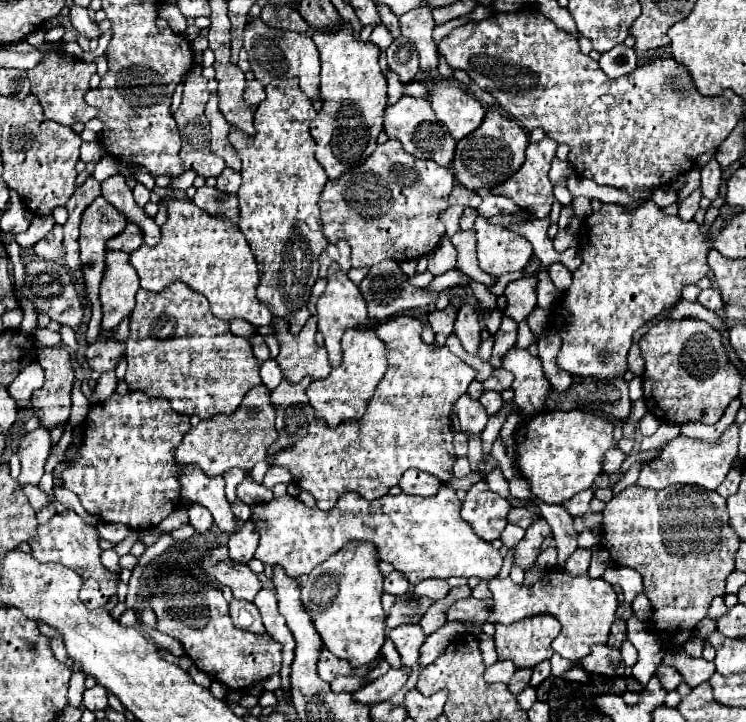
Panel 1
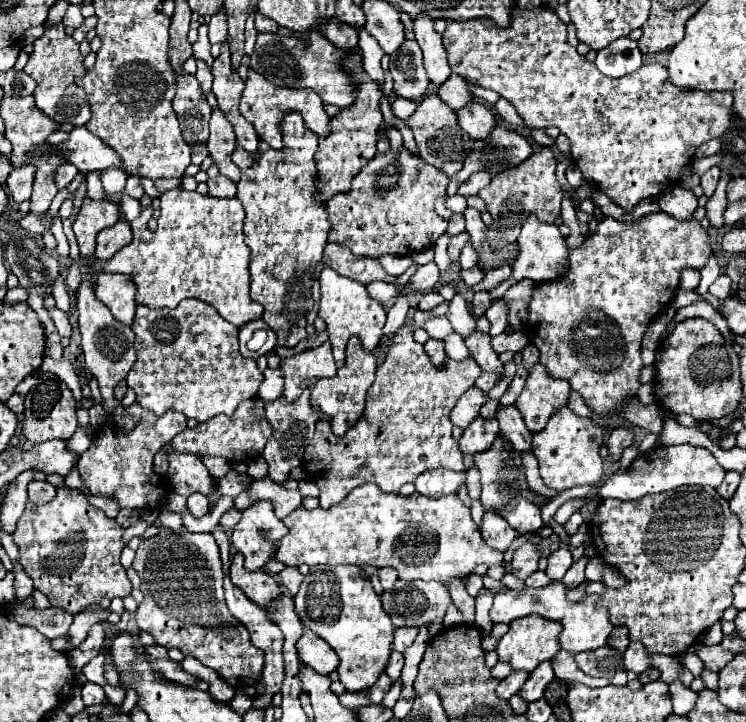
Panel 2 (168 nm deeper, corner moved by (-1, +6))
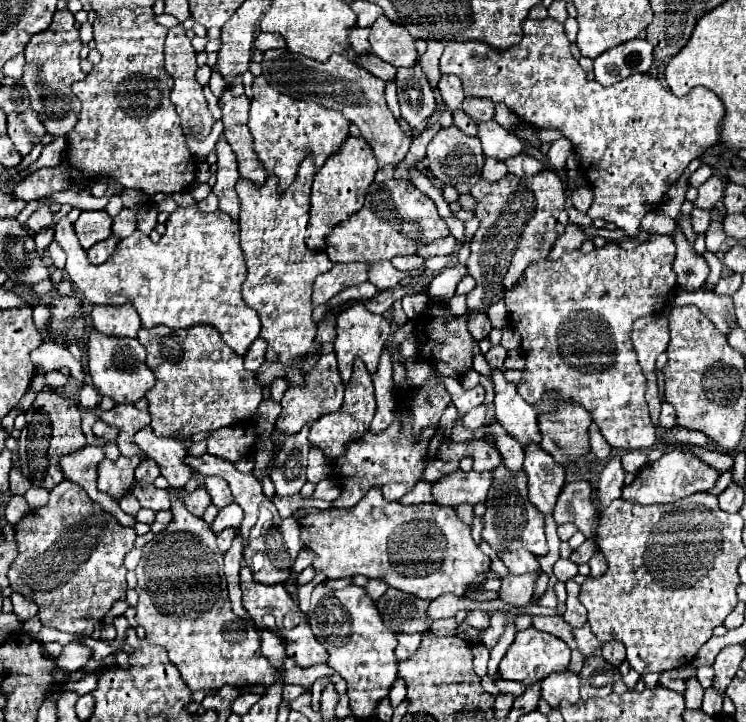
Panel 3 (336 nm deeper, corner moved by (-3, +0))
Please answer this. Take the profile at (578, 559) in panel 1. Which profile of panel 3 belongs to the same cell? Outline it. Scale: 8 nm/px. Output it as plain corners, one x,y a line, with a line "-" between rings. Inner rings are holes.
569,580
567,584
567,594
569,594
569,598
567,598
567,610
565,610
565,614
563,614
563,618
565,618
565,622
569,622
571,626
583,626
585,622
587,622
587,610
583,608
583,604
579,602
579,584
575,582
575,580

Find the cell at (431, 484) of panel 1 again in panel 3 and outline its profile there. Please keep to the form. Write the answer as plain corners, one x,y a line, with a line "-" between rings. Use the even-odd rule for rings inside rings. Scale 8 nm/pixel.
455,470
435,482
431,482
431,494
437,504
459,506
459,504
479,504
485,502
487,490
491,486
491,474
477,474
475,470
463,472

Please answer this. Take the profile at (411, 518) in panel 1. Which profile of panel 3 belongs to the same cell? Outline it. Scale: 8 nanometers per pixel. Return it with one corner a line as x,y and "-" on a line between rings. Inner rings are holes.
369,490
355,508
349,510
321,510
317,514
307,514
297,518
301,524
303,548
315,552
313,568
317,574
325,574
329,580
363,574
367,578
381,578
391,588
415,594
419,598
435,600
441,594
463,596
479,574
489,572
491,558
485,556
471,538
471,528
457,516
453,506
439,504
417,504
405,506
401,502
389,502
383,498
381,490

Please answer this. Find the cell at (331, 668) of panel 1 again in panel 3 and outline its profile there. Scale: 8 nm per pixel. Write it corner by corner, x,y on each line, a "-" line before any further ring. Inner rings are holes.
243,566
241,568
241,590
243,590
243,606
253,616
255,622
257,622
257,618
263,618
263,616
269,616
269,614
275,618
275,626
269,628
269,630
275,632
279,638
283,638
285,648
287,648
287,656
291,660
295,660
295,664
313,666
313,664
319,664
319,662
327,662
329,654
325,654
325,648
313,636
311,626
307,622
307,616
291,600
291,596
287,594
283,584
259,584
259,582
253,580
251,570
247,566

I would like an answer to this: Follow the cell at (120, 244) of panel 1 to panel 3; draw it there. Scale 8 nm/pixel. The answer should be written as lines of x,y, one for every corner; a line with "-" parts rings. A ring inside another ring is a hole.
111,236
111,238
105,238
105,240
97,242
95,246
91,246
91,250
87,250
89,262
91,264
103,264
103,262
107,262
113,256
113,250
117,248
117,244
119,244
117,236

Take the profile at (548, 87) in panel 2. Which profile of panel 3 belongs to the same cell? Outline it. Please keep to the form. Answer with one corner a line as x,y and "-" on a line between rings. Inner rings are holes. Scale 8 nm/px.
553,18
531,20
523,24
523,38
505,50
481,44
481,40
469,42
447,42
441,56
441,72
457,74
463,82
465,96
489,98
493,102
505,102
523,122
537,128
561,130
565,138
573,142
579,154
579,172
585,174
593,188
593,204
587,210
589,218
603,218
605,222
617,224
625,234
639,234
639,222
649,212
661,206
667,190
681,178
689,162
701,156
707,148
717,144
721,122
725,116
723,102
707,88
693,88
685,96
675,96
661,80
649,74
633,74
613,86
601,86
597,80
589,80
583,68
569,52
569,40
563,24

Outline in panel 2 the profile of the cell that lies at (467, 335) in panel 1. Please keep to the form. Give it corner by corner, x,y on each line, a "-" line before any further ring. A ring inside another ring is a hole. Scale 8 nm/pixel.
473,332
465,344
471,352
471,358
485,370
485,372
495,372
499,376
499,380
505,378
505,370
503,370
503,364
499,360
499,356
495,354
495,350
491,348
491,342
489,342
489,334
483,334
483,332

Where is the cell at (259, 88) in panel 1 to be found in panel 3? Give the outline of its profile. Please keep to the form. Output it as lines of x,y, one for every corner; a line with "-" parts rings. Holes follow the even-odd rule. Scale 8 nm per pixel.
255,76
253,80
253,98
247,126
253,134
255,152
261,164
269,174
279,178
279,190
285,190
295,180
297,168
309,152
315,154
315,164
323,166
323,162
333,152
337,152
341,142
349,136
349,120
345,120
341,112
323,108
317,102
295,100
291,96
279,94
267,84
265,76

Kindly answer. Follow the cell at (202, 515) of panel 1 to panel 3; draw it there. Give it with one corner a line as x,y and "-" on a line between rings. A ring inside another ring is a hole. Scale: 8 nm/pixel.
197,488
195,492
191,494
185,494
185,492
179,492
183,504
187,506
187,510
199,518
203,518
203,512
207,510
207,506
211,504
211,498
209,498
209,492
205,488

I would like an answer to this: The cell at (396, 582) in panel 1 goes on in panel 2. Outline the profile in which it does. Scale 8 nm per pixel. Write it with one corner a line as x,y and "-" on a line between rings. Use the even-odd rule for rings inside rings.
379,568
377,576
379,576
379,580
381,580
383,590
393,588
393,584
395,584
395,580
397,580
397,572
395,572
393,568

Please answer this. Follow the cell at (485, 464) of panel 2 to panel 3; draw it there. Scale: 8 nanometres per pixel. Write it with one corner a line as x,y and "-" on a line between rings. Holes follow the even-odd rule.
501,462
497,470
493,470
491,474
493,474
493,486
489,488
487,502
485,502
487,512
485,512
485,528
483,528
481,538
489,542
495,550
523,548
523,550
533,552
535,556
543,556
547,552
543,514
537,510
537,506
529,502
525,472
519,470
517,474
513,474
513,470
509,470
505,462

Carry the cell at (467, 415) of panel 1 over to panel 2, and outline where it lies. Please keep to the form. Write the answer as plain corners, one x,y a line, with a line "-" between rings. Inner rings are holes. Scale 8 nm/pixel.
481,416
469,424
469,428
465,428
463,436
459,438
459,450
463,454
477,454
477,452
485,452
493,446
493,440
499,434
499,424
497,420
483,420

